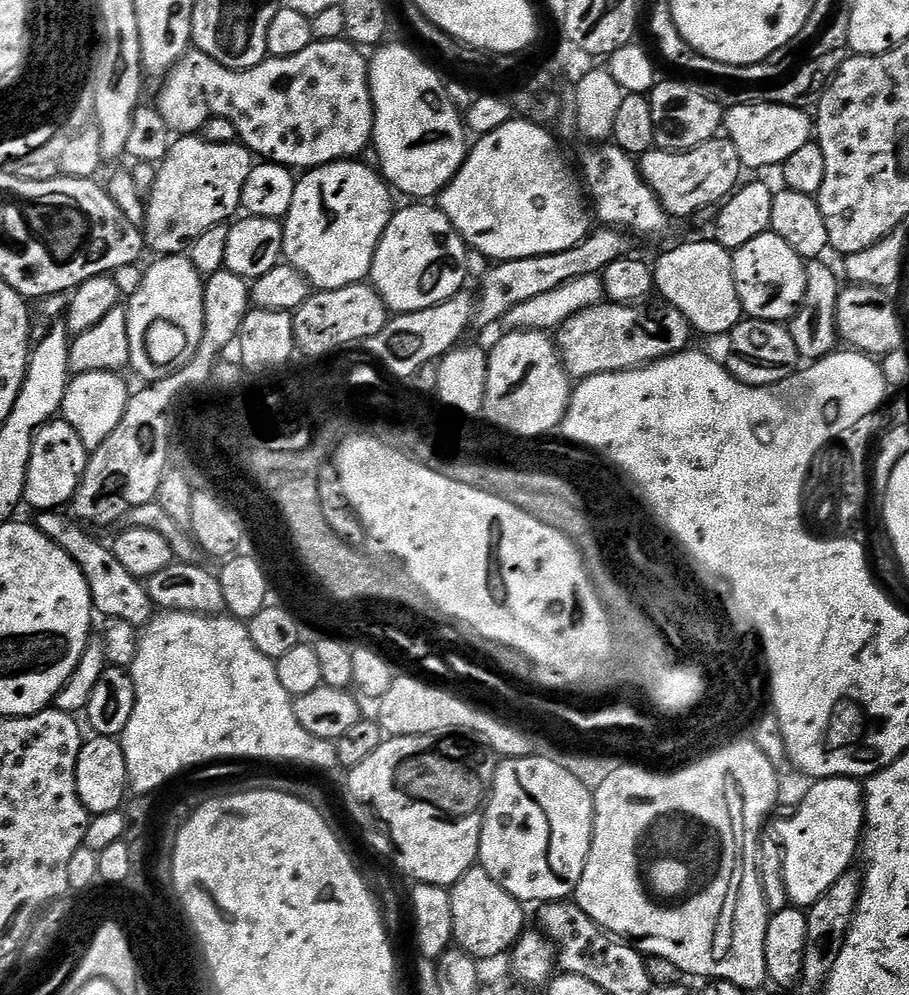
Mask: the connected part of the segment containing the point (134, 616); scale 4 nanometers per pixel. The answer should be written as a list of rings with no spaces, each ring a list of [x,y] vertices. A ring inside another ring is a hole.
[[[60,510],[39,513],[34,520],[37,530],[46,534],[46,538],[50,538],[59,548],[66,550],[70,558],[74,558],[78,570],[82,570],[88,583],[92,607],[99,615],[101,612],[108,620],[130,622],[130,626],[138,630],[143,629],[144,625],[152,621],[154,615],[154,605],[148,597],[147,587],[122,567],[122,562],[114,558],[111,547],[95,540],[88,533],[91,531],[87,527],[81,526],[75,519],[67,520],[64,514]]]

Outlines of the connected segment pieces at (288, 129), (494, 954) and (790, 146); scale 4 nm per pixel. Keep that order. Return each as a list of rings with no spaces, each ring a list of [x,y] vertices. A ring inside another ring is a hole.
[[[317,40],[302,54],[266,58],[253,68],[227,68],[210,58],[207,50],[189,50],[167,73],[160,101],[154,104],[172,134],[196,134],[206,122],[226,118],[234,122],[239,143],[261,161],[281,164],[291,170],[311,170],[339,160],[363,157],[376,130],[376,108],[368,85],[370,60],[349,40]]]
[[[479,866],[466,870],[466,874],[462,874],[462,878],[458,878],[458,882],[452,885],[450,891],[452,894],[450,914],[454,914],[452,938],[455,947],[477,962],[496,960],[503,952],[504,955],[511,953],[526,931],[526,925],[524,925],[525,905],[521,901],[515,900],[506,890],[502,890],[502,886],[498,886],[498,882],[494,882],[494,878],[490,878],[490,874],[485,868]]]
[[[736,104],[725,111],[723,135],[738,150],[738,158],[745,169],[783,166],[786,158],[802,150],[814,136],[814,120],[805,109],[777,104]]]

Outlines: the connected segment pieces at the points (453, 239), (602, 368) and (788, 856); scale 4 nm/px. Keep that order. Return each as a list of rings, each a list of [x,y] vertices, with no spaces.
[[[412,202],[409,208],[393,211],[390,222],[378,242],[378,250],[374,254],[370,283],[384,303],[393,313],[403,314],[426,310],[430,306],[438,306],[446,302],[454,294],[465,287],[464,279],[468,276],[468,255],[470,249],[455,226],[446,218],[439,207],[428,202]]]
[[[615,302],[596,304],[574,314],[563,326],[555,329],[560,360],[569,377],[579,382],[594,374],[625,372],[685,351],[694,337],[692,325],[672,305],[663,302],[657,305],[657,308],[644,308],[648,306]]]
[[[831,776],[828,780],[817,780],[811,785],[813,788],[804,796],[800,809],[780,828],[778,843],[782,849],[784,862],[784,885],[789,901],[801,910],[812,907],[843,872],[853,866],[852,859],[858,856],[858,849],[862,844],[862,837],[866,827],[864,823],[864,789],[859,779],[850,776]]]

